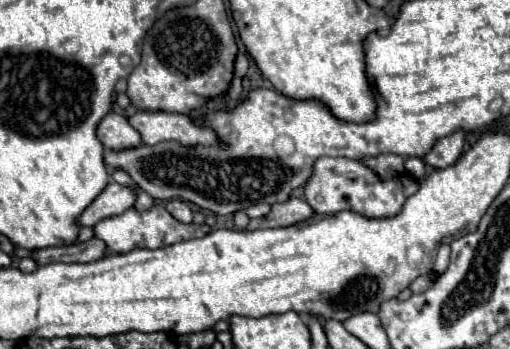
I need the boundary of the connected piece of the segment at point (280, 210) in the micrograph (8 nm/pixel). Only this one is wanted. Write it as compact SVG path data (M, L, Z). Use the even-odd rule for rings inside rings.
M291 197L287 203L275 203L265 219L251 219L243 231L255 231L263 227L289 227L305 219L311 219L313 215L315 211L309 207L307 201Z

